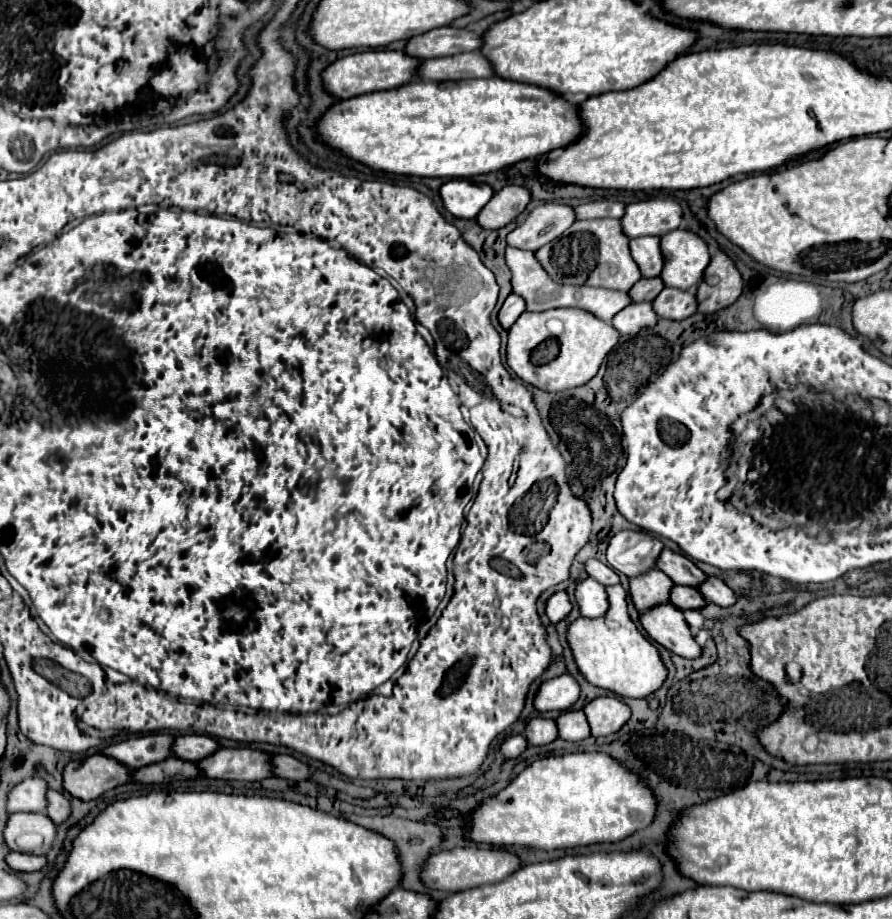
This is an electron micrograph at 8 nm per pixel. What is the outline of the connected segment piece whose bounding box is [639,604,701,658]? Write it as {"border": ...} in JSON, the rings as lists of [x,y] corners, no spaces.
{"border":[[[659,604],[645,610],[639,614],[639,622],[647,636],[669,652],[683,658],[697,658],[701,654],[701,646],[693,640],[681,610],[673,604]]]}

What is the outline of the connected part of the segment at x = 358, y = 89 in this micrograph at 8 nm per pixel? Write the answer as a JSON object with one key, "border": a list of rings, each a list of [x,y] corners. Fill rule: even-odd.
{"border":[[[367,50],[367,52],[355,52],[355,54],[349,54],[349,56],[343,56],[343,58],[335,60],[333,64],[329,64],[321,72],[321,82],[323,82],[323,90],[329,96],[333,96],[337,100],[345,100],[345,98],[353,98],[353,96],[359,96],[359,94],[389,90],[389,88],[397,88],[401,84],[407,84],[415,78],[417,66],[419,66],[419,60],[407,58],[405,52]]]}

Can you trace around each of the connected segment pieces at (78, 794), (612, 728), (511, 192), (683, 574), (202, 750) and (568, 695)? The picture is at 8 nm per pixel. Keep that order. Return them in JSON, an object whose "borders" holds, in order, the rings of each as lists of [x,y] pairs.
{"borders":[[[[101,754],[71,760],[63,768],[63,790],[79,800],[95,800],[103,792],[131,780],[129,770]]],[[[599,696],[593,698],[585,708],[583,708],[591,736],[607,736],[617,732],[631,716],[631,710],[627,704],[623,704],[619,698],[613,696]]],[[[505,186],[477,214],[477,222],[485,230],[499,230],[517,218],[529,204],[531,194],[523,186]]],[[[669,548],[661,550],[655,564],[661,572],[665,572],[673,580],[673,584],[697,588],[697,584],[701,584],[701,580],[705,580],[705,574],[689,558],[685,558],[683,554],[677,554]]],[[[183,734],[177,736],[171,744],[171,754],[175,758],[187,760],[187,762],[197,762],[205,756],[209,756],[209,752],[215,752],[219,748],[219,744],[209,738],[209,736],[199,736],[199,734]]],[[[569,674],[551,678],[541,682],[533,706],[537,712],[549,712],[549,710],[569,710],[575,700],[579,698],[579,684]]]]}

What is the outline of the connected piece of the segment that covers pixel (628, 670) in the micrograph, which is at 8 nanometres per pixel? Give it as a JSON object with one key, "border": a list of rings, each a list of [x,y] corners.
{"border":[[[621,584],[607,586],[605,592],[609,598],[609,610],[601,618],[577,618],[567,628],[567,644],[571,648],[573,660],[589,684],[611,690],[619,696],[645,698],[663,684],[667,668],[663,666],[657,648],[631,622],[625,602],[627,592],[621,588]]]}

